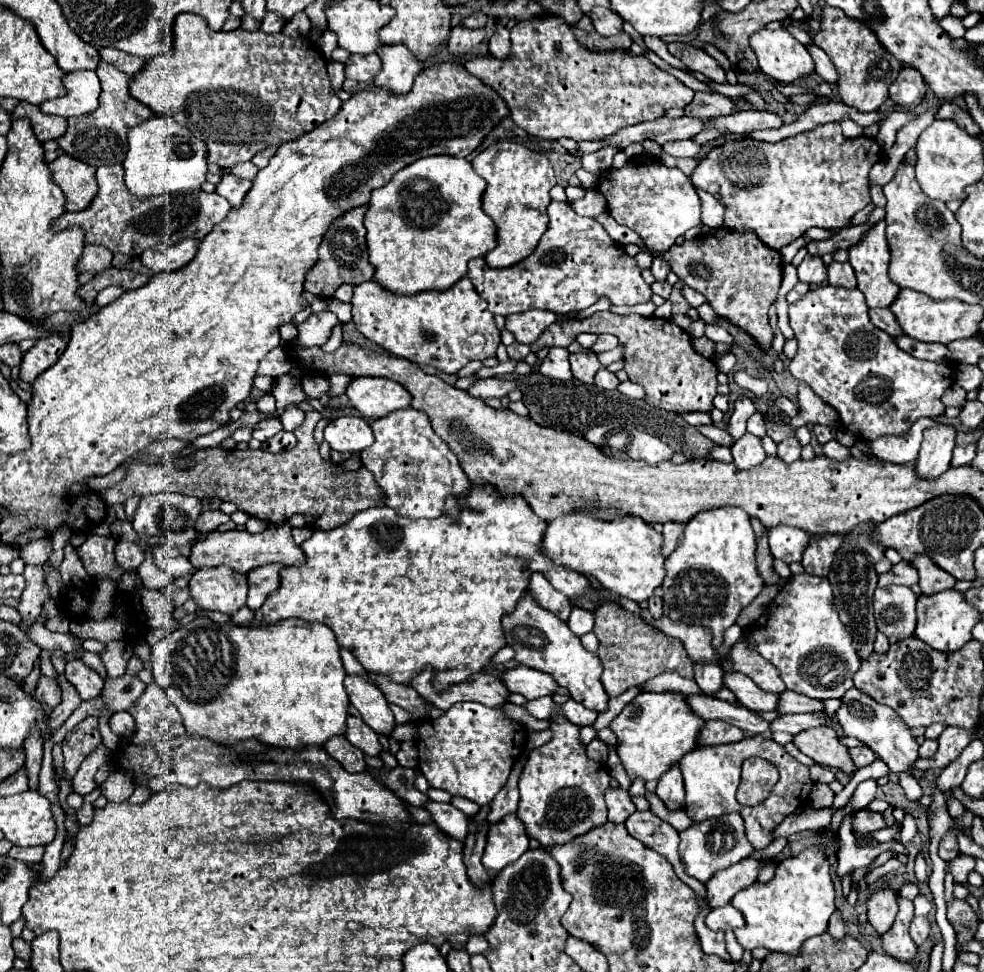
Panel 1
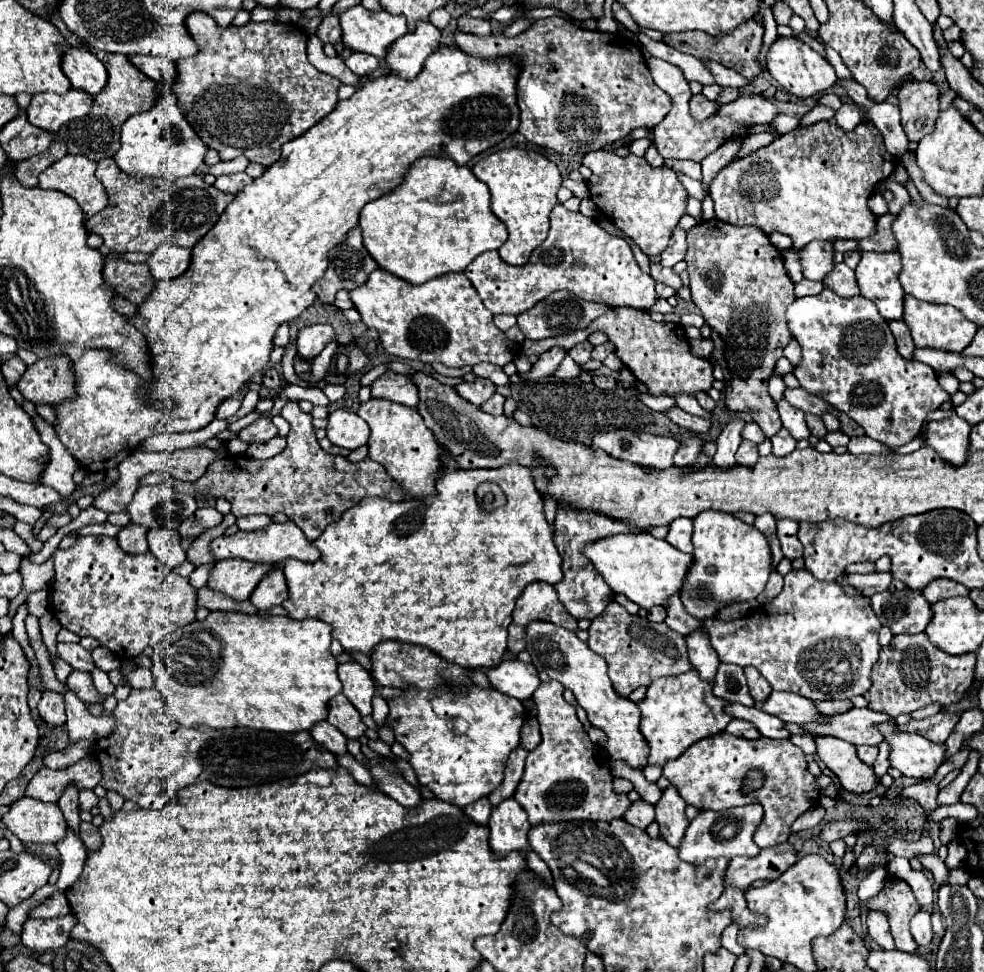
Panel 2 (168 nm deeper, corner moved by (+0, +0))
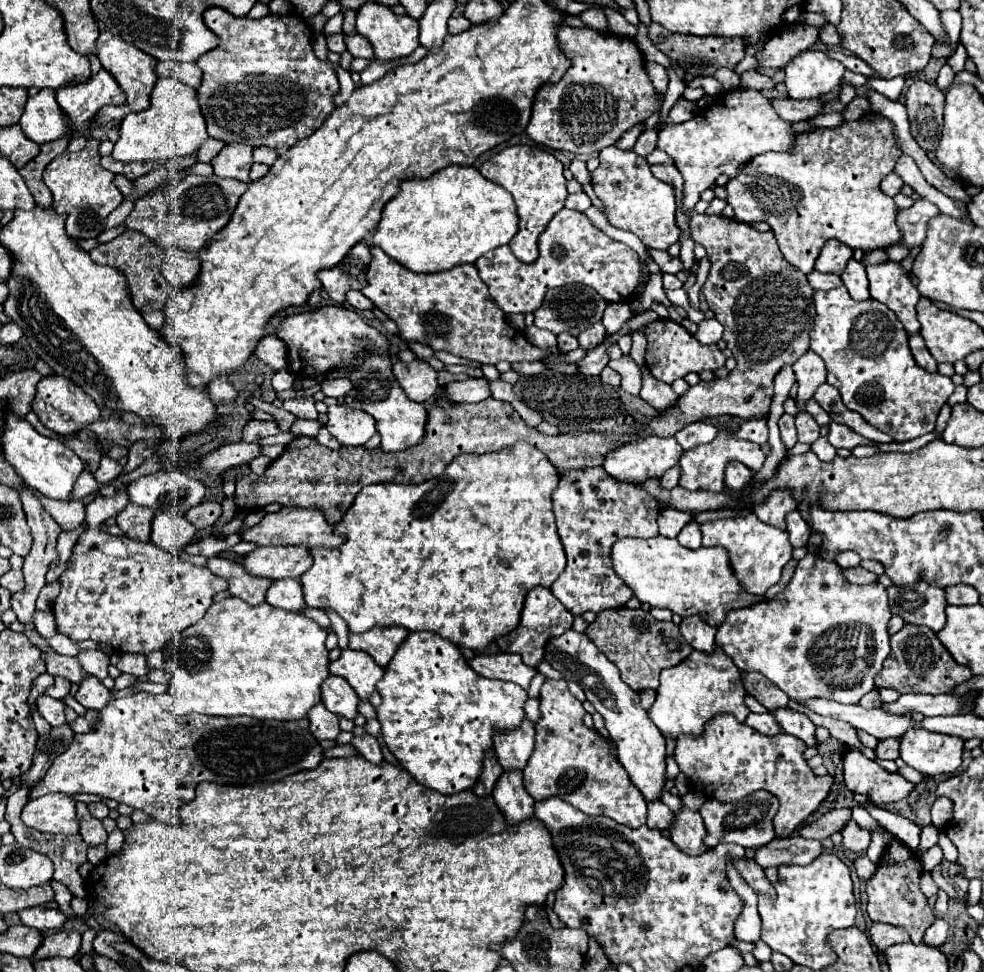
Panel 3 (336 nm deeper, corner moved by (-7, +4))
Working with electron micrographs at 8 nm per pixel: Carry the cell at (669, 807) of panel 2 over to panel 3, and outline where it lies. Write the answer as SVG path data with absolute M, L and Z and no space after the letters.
M681 807L673 813L673 825L669 829L671 841L685 853L685 855L699 855L705 853L707 847L703 845L705 829L699 813L691 811L689 807Z

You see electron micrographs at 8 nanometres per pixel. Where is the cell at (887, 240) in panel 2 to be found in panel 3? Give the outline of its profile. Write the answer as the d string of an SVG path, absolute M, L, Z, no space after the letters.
M927 199L915 201L909 209L901 209L897 213L897 227L903 233L901 245L907 249L919 247L923 243L923 237L927 231L927 221L937 213L939 213L937 205L929 203Z

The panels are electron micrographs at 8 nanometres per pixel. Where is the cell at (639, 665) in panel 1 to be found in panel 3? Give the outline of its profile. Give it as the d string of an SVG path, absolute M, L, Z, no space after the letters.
M605 609L597 615L597 619L587 627L587 637L613 661L619 671L621 679L633 689L657 689L659 687L659 673L665 667L675 667L685 661L693 649L683 639L679 625L673 621L657 621L645 609Z

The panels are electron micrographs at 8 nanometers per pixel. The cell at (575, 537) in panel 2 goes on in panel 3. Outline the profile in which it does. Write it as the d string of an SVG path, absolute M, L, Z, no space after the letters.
M583 467L583 469L571 469L561 475L561 481L557 489L553 491L553 511L557 517L557 531L561 537L561 543L565 547L567 555L567 567L559 575L559 579L551 585L553 595L573 613L583 615L585 611L601 613L603 609L619 609L625 607L625 603L633 597L631 589L615 575L611 567L611 547L621 537L655 537L657 535L657 515L659 505L653 497L647 497L639 487L617 481L609 473L605 473L603 467Z

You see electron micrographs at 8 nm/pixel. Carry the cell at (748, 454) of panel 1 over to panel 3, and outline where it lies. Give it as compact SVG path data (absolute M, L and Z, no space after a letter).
M719 430L719 435L715 441L707 443L707 445L701 445L697 449L691 449L691 451L685 451L679 459L679 465L681 465L681 481L679 485L681 487L687 487L691 491L697 491L697 489L707 491L722 491L725 488L724 472L727 461L741 461L743 465L747 465L751 471L759 471L765 463L765 455L761 453L761 447L751 443L751 441L741 441L741 439L733 439L733 432L729 430Z

